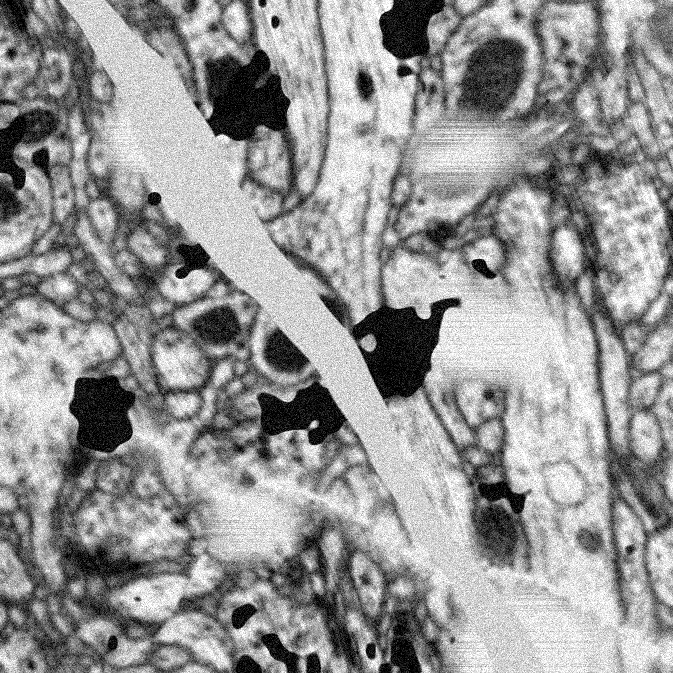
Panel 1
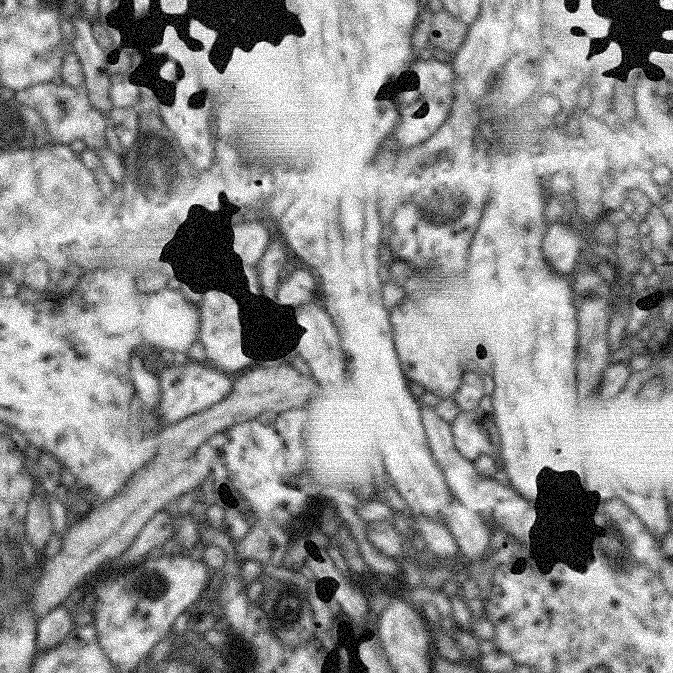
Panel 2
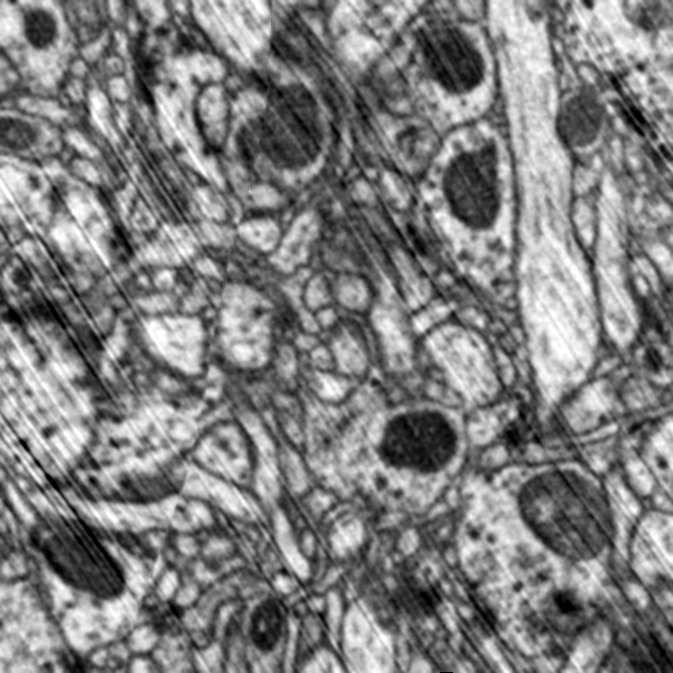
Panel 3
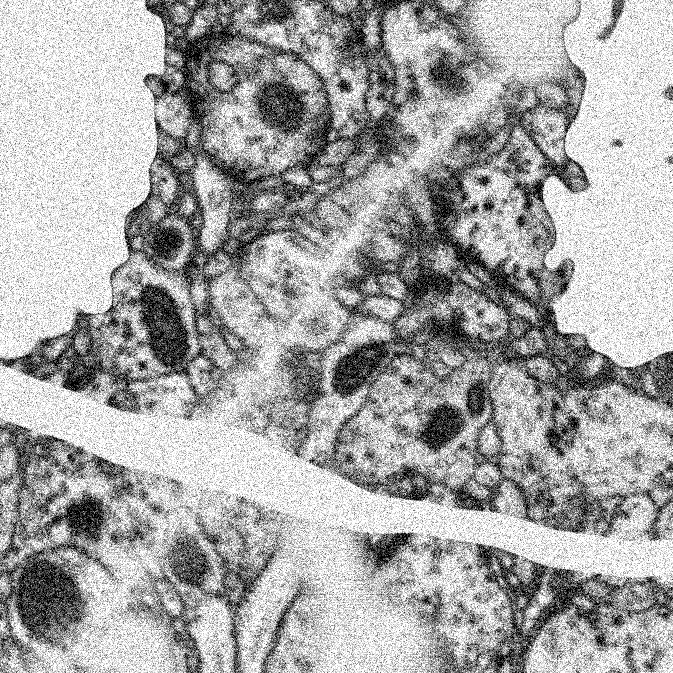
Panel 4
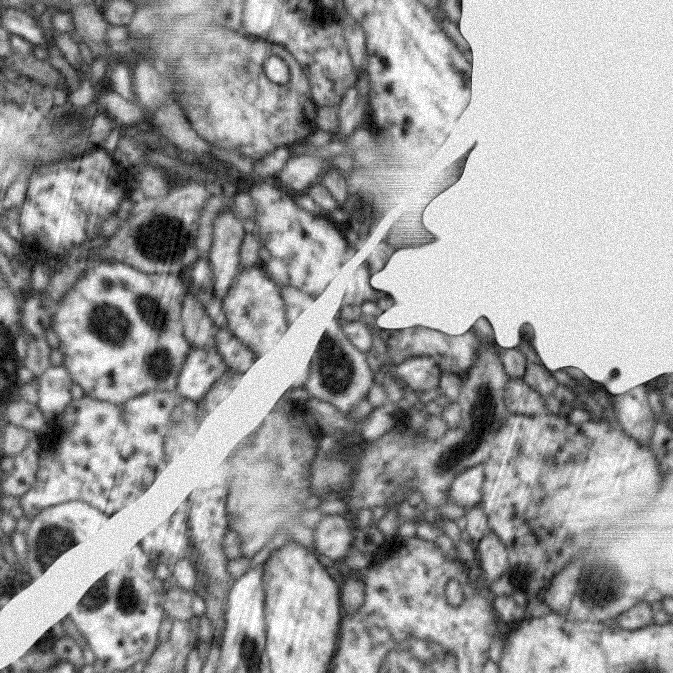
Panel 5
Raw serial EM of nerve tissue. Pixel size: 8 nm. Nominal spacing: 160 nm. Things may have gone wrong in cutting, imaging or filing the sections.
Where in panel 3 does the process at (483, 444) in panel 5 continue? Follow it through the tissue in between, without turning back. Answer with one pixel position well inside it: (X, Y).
(406, 454)

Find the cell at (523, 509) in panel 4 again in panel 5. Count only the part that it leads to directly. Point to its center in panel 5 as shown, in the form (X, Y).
(493, 558)

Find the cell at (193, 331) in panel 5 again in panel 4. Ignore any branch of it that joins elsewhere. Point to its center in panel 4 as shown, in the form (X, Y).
(214, 346)

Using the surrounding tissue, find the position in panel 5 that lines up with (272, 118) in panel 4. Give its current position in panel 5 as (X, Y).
(266, 101)

